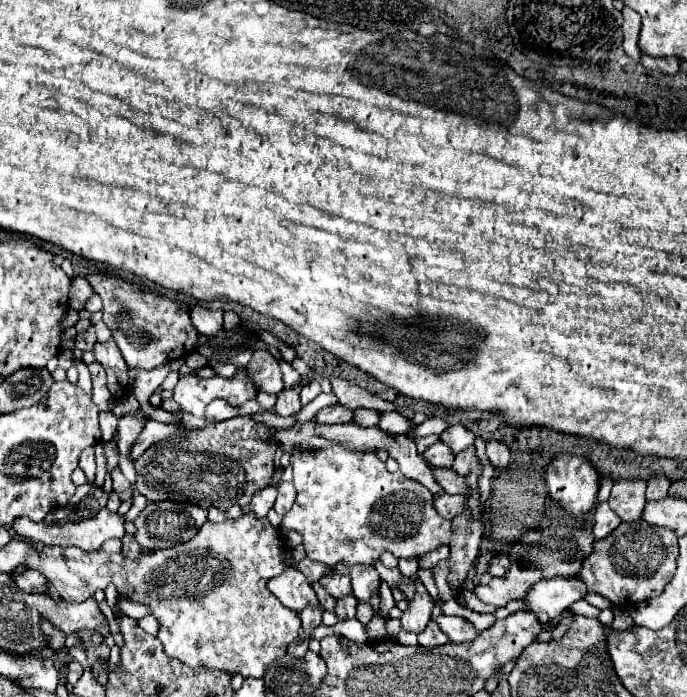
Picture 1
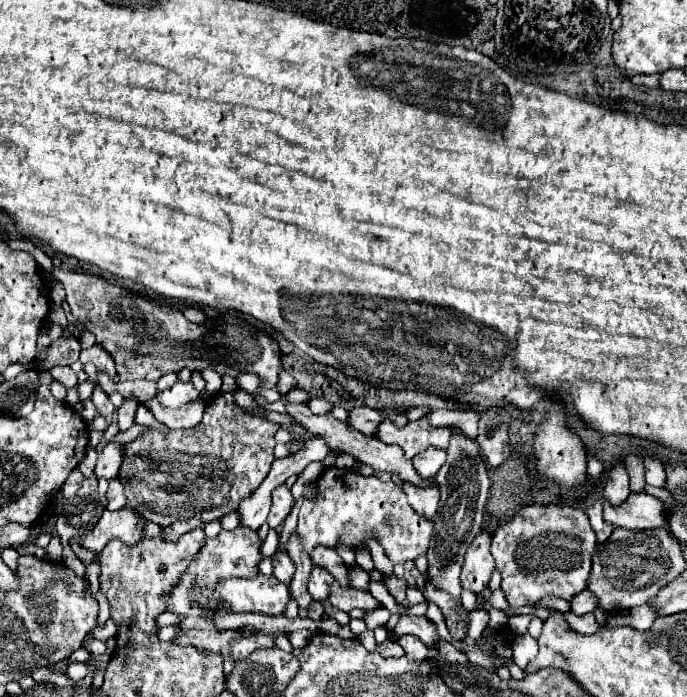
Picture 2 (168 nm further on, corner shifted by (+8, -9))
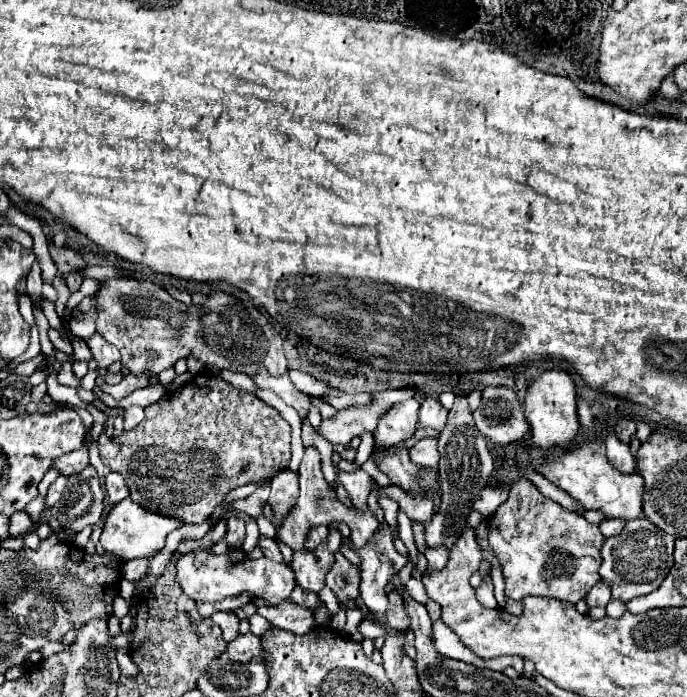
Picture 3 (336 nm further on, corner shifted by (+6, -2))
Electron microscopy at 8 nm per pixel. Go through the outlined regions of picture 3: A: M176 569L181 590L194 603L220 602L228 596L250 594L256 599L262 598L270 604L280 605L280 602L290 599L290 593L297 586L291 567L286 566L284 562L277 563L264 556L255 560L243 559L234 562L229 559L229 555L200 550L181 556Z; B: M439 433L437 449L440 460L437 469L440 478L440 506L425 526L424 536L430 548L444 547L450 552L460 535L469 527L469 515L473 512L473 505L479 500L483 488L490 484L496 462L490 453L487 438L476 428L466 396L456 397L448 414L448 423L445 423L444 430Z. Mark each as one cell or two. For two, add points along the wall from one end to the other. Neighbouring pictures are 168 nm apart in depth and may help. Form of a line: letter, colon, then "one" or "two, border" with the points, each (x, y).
A: one
B: one

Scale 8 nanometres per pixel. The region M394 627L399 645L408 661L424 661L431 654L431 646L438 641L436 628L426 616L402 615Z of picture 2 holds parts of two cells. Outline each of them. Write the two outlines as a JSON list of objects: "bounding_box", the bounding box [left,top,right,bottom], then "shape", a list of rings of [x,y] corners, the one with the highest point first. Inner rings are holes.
[{"bounding_box":[394,614,438,647],"shape":[[[406,614],[399,619],[394,627],[394,633],[396,633],[398,638],[407,634],[414,635],[418,637],[419,641],[429,647],[434,646],[435,642],[438,641],[438,632],[436,632],[435,626],[426,616],[412,617],[412,615]]]},{"bounding_box":[398,635,432,661],"shape":[[[405,635],[398,638],[399,645],[405,651],[405,657],[408,661],[424,661],[427,660],[427,656],[431,654],[432,650],[422,641],[419,641],[418,637],[414,635]]]}]

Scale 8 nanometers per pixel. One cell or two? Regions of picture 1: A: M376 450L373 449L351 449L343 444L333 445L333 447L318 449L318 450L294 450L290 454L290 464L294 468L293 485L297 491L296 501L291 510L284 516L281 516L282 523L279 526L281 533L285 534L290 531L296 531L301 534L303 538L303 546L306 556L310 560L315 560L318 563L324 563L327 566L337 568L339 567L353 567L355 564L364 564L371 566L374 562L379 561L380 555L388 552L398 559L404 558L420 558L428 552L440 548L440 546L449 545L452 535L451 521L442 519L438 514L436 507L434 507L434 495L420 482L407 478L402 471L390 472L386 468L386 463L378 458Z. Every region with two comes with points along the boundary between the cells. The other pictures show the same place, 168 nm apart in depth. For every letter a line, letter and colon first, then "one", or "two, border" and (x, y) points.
A: one

